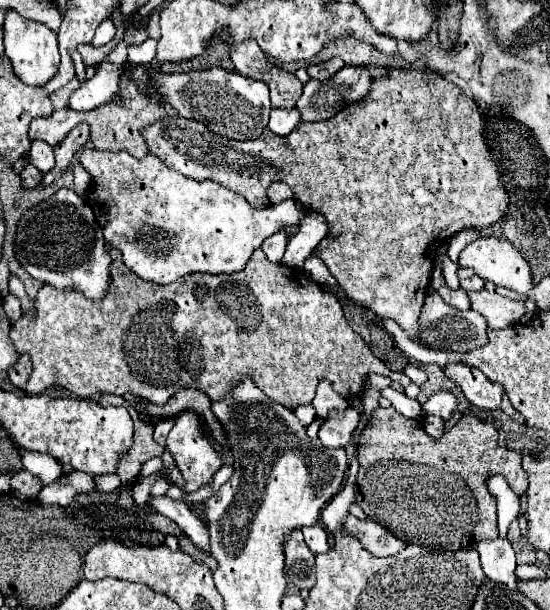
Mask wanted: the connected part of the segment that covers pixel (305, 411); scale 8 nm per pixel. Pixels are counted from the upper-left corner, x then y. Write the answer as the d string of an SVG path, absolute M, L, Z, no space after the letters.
M308 404L308 406L298 406L296 410L294 410L294 414L298 416L298 420L304 424L304 426L308 426L314 418L316 418L316 412L314 412L314 408Z

